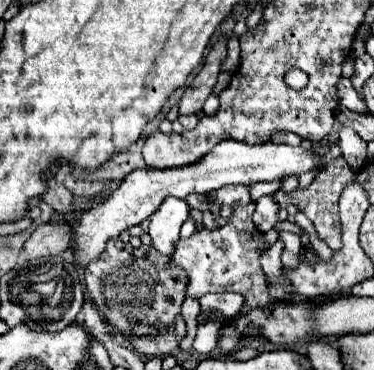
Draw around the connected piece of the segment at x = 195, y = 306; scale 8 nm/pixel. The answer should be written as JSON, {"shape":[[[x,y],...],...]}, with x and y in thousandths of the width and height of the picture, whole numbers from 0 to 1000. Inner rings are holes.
{"shape":[[[495,805],[489,838],[484,838],[484,854],[489,854],[495,876],[500,876],[500,903],[495,903],[489,924],[484,924],[489,951],[511,951],[511,930],[516,930],[521,897],[527,897],[527,849],[532,849],[532,811]]]}

